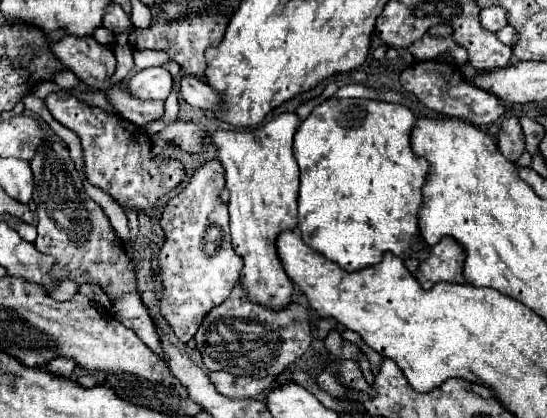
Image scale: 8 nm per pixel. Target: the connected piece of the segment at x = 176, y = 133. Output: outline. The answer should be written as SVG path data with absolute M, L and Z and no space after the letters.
M176 120L174 124L170 124L168 128L158 133L158 142L154 146L158 145L163 149L165 144L178 144L186 152L200 152L202 150L202 130L194 124Z

